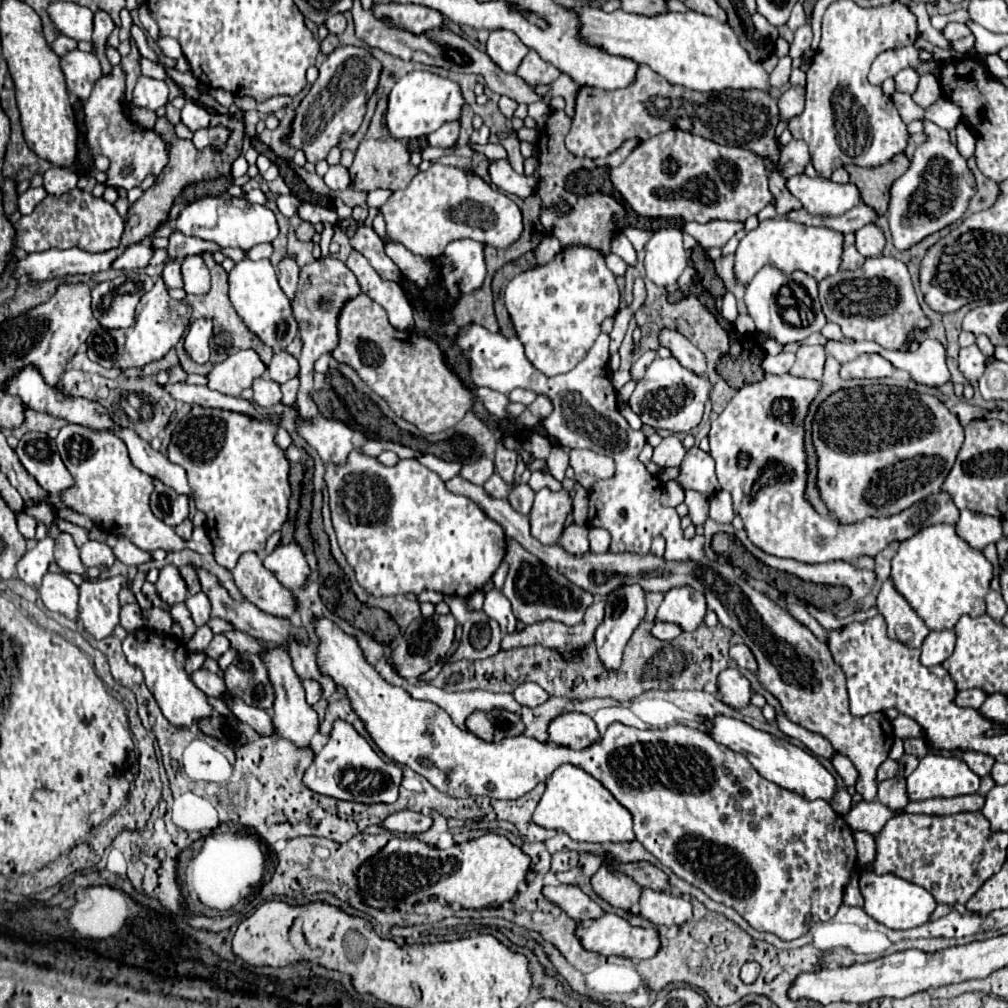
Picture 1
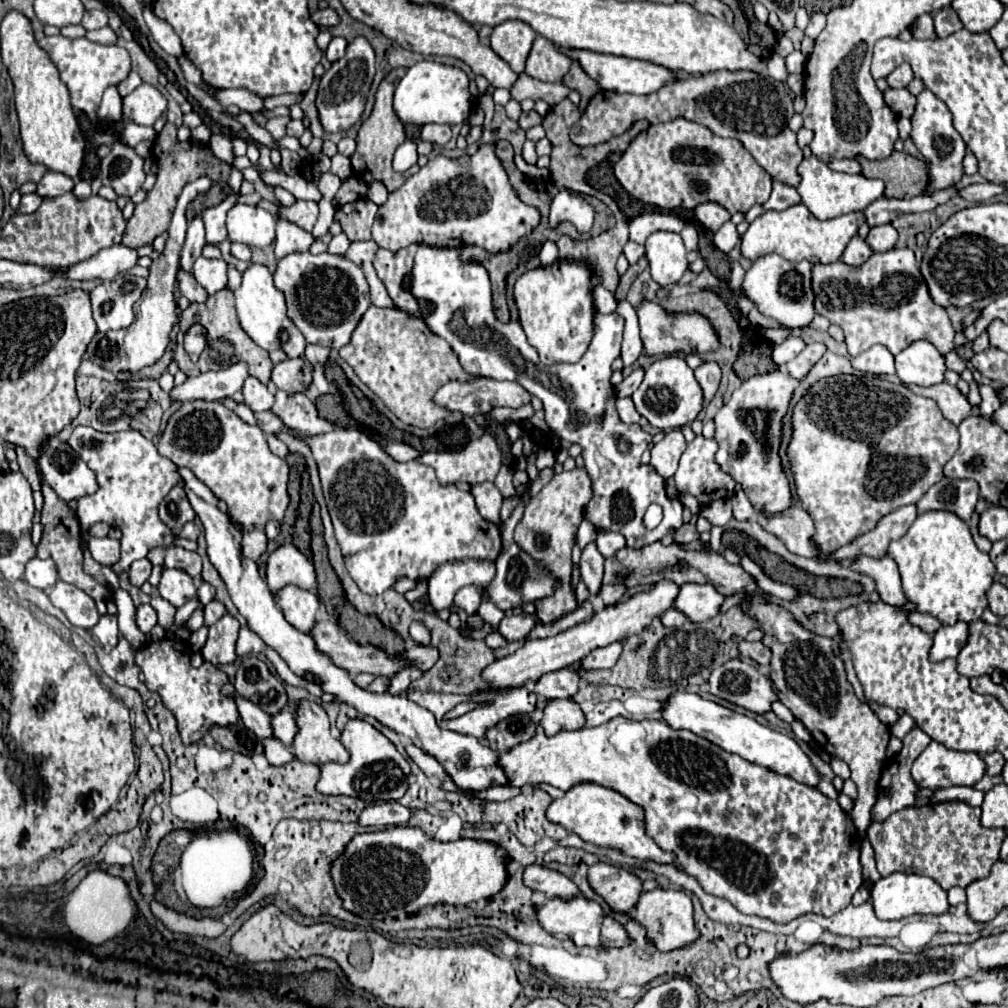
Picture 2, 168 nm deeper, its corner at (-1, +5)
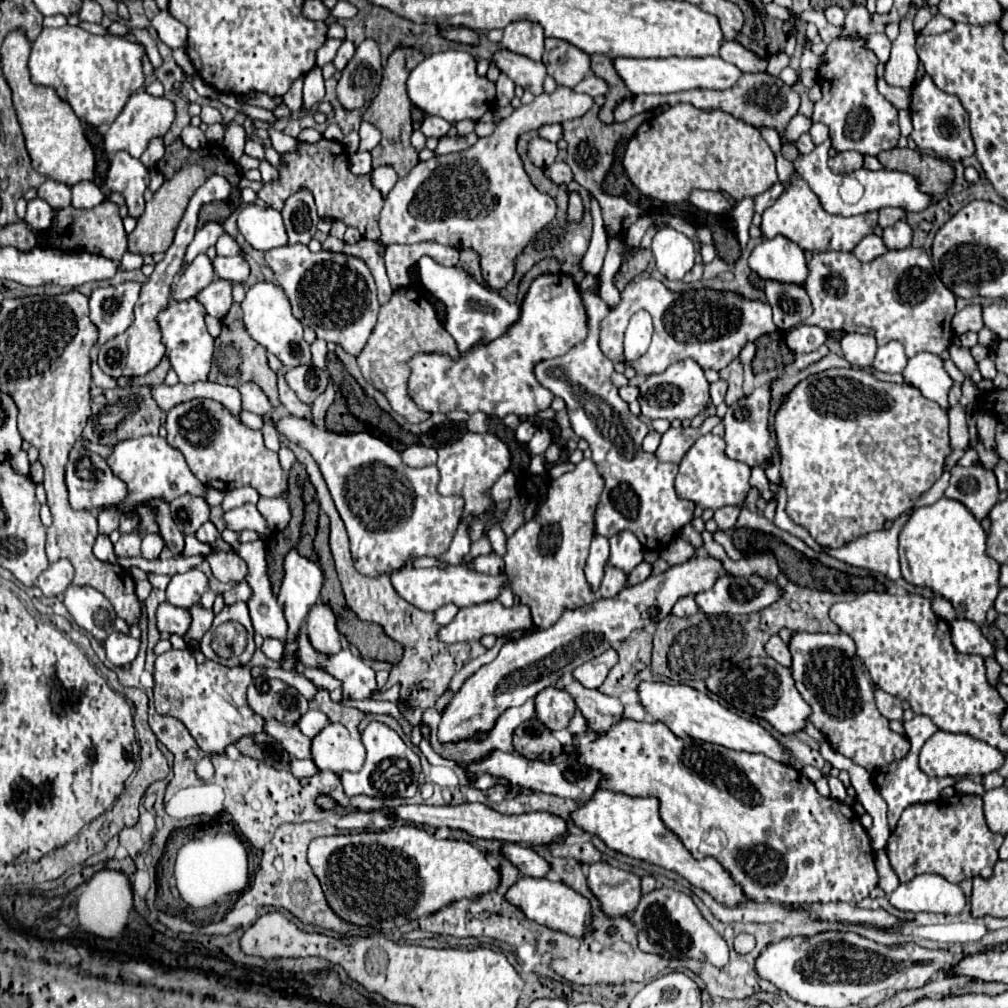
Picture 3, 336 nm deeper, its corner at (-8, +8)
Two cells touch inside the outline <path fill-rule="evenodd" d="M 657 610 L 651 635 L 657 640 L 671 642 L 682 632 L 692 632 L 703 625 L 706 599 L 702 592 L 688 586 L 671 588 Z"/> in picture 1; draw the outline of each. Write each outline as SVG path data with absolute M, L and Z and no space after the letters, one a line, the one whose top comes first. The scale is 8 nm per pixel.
M688 586L671 588L657 610L656 621L677 624L682 632L692 632L703 625L706 599L702 592Z
M655 621L651 630L651 635L654 638L657 638L657 640L671 642L674 638L677 638L677 636L681 634L681 631L681 628L679 628L677 624Z

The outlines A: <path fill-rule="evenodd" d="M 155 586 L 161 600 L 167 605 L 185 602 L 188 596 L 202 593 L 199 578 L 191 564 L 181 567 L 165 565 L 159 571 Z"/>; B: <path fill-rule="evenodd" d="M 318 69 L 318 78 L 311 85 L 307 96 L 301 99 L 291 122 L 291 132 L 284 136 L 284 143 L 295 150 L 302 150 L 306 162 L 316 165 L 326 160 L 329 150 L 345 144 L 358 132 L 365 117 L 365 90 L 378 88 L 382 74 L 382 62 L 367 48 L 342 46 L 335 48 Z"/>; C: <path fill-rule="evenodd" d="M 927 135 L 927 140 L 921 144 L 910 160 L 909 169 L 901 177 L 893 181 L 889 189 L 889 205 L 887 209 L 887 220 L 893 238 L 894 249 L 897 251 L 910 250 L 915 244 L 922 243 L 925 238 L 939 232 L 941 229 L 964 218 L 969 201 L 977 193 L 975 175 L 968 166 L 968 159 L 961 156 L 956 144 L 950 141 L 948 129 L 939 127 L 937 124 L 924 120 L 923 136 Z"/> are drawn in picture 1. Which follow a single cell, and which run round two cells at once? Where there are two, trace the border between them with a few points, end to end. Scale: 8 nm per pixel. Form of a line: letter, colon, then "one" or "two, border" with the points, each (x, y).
A: two, border (178, 567), (178, 572), (185, 583), (189, 595)
B: one
C: one

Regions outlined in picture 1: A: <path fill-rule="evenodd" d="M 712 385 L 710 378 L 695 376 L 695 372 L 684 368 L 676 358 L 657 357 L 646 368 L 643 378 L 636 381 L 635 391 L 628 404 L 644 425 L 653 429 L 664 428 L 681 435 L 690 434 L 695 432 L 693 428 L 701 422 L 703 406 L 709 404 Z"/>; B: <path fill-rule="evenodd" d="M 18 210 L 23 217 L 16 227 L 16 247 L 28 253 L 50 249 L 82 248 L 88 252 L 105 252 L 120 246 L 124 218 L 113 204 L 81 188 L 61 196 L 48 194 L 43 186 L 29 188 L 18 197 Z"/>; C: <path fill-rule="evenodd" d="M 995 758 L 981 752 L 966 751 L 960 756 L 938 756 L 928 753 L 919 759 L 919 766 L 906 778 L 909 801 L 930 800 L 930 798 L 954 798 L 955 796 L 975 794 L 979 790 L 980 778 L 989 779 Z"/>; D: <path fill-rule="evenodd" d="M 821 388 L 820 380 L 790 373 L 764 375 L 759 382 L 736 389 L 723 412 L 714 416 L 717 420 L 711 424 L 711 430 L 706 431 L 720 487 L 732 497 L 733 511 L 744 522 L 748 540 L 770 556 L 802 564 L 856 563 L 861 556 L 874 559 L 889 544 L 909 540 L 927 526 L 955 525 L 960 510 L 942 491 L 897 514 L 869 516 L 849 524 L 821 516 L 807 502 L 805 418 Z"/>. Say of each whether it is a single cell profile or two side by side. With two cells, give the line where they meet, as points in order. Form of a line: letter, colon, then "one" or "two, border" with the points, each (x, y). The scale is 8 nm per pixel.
A: one
B: two, border (48, 194), (32, 211), (23, 215)
C: two, border (960, 756), (969, 767), (980, 777)
D: one

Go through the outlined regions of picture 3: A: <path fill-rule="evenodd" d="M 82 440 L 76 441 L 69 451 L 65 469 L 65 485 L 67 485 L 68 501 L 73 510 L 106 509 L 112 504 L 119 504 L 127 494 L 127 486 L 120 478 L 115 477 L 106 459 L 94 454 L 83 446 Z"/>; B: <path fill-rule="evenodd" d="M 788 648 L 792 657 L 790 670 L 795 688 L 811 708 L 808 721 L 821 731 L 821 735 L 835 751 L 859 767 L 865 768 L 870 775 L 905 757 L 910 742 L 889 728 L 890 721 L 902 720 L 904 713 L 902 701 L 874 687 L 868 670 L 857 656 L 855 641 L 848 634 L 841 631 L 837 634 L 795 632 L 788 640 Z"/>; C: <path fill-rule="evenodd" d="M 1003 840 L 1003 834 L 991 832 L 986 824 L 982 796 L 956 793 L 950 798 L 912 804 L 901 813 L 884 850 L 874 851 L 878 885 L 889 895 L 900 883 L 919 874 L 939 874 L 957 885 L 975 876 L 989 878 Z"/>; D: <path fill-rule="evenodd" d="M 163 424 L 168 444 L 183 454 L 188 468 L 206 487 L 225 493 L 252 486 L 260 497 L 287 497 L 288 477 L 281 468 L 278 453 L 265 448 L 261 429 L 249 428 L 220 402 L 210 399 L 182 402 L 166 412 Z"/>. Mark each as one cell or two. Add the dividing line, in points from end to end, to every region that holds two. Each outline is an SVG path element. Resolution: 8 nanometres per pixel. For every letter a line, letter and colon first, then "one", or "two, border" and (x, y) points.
A: one
B: two, border (875, 688), (873, 690), (875, 706), (890, 720)
C: two, border (884, 850), (890, 867), (900, 882)
D: one

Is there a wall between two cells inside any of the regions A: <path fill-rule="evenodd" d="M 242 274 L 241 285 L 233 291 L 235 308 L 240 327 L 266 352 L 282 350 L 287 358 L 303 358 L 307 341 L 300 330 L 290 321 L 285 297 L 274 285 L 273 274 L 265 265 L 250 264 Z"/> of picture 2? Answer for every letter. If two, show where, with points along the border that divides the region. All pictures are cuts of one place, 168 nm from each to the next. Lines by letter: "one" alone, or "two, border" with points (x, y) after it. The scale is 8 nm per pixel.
A: one

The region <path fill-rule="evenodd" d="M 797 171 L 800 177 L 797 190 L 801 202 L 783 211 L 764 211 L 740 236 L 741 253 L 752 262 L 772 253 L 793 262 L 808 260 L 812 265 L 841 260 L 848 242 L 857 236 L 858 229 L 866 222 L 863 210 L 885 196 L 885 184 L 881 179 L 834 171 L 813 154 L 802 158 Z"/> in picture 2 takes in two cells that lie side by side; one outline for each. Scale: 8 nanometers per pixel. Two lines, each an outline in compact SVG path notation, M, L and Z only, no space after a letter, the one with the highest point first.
M813 154L811 157L802 158L797 171L800 177L797 190L801 203L804 203L810 213L820 220L834 219L847 213L863 211L870 203L885 196L885 184L881 179L869 179L861 174L834 171Z
M796 203L783 211L768 210L756 217L748 226L748 231L741 235L740 250L742 255L754 262L762 255L777 253L788 261L816 263L834 263L841 260L848 242L858 234L860 226L866 222L863 211L841 215L834 219L820 220L810 213L804 203Z

